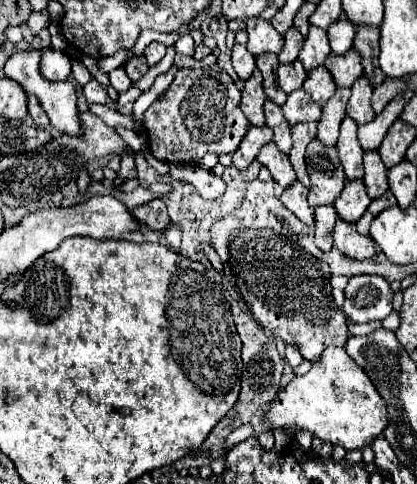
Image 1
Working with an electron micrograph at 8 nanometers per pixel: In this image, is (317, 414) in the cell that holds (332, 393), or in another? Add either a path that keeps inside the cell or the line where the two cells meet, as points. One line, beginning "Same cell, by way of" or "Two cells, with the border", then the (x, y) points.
Same cell, by way of (321, 403)

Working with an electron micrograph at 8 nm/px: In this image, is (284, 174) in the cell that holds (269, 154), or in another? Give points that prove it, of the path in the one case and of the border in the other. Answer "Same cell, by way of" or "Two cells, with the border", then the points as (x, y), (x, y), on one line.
Same cell, by way of (272, 167)

